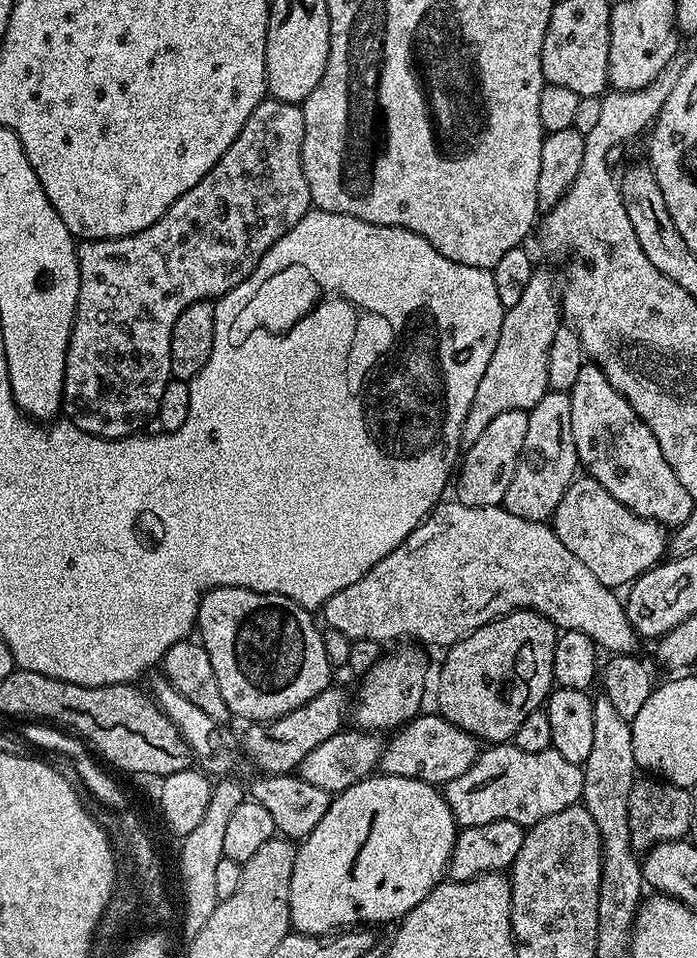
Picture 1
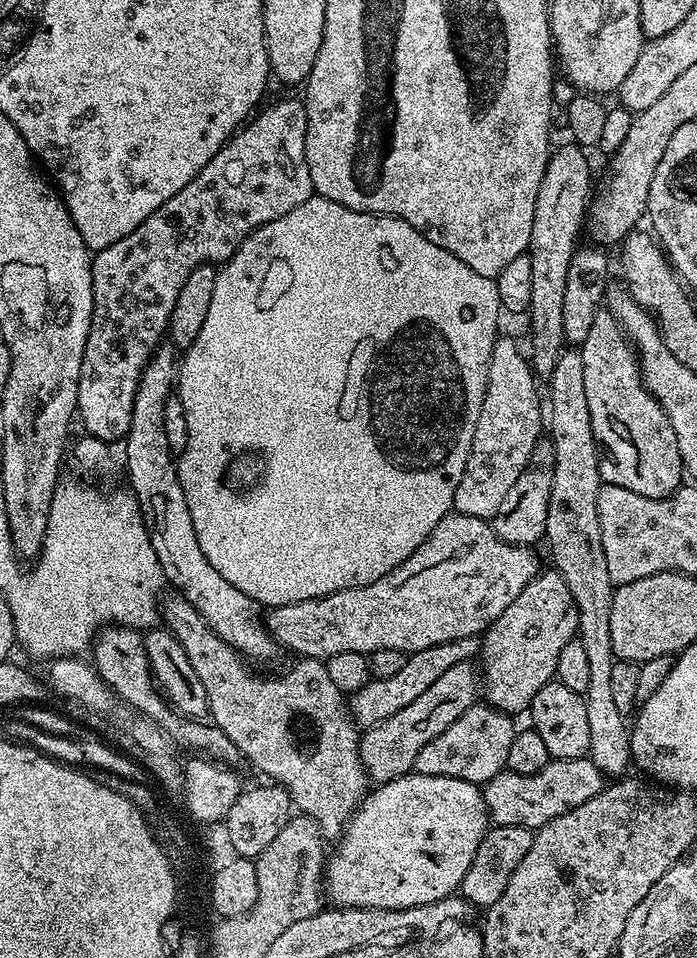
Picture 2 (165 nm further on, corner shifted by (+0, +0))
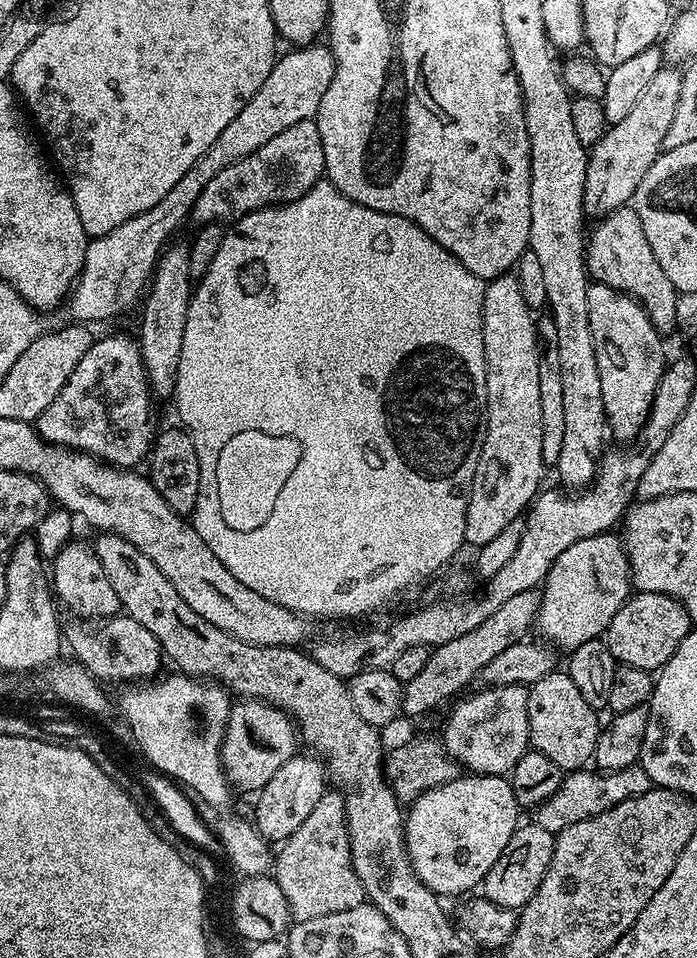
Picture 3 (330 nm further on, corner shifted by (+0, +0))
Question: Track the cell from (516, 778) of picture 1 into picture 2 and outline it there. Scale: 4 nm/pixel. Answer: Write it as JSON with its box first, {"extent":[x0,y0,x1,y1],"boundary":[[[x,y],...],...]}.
{"extent":[483,756,606,829],"boundary":[[[588,756],[569,760],[549,760],[538,774],[514,774],[507,770],[483,785],[484,801],[488,807],[488,818],[496,826],[522,826],[537,829],[546,822],[590,802],[606,786],[604,773],[594,766]]]}

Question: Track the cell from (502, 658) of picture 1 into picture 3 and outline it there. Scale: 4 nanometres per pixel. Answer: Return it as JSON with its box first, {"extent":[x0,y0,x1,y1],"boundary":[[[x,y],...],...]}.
{"extent":[535,530,632,654],"boundary":[[[612,530],[582,538],[550,566],[542,583],[535,631],[540,631],[541,641],[570,654],[582,642],[601,639],[607,633],[614,614],[622,610],[632,591],[632,567],[623,539]]]}

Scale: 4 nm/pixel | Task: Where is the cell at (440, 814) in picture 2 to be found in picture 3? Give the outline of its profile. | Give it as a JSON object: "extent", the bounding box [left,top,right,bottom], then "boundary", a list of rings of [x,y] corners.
{"extent":[404,774,522,898],"boundary":[[[461,774],[456,780],[423,792],[409,808],[412,809],[407,809],[404,818],[404,844],[408,847],[412,869],[417,878],[441,898],[460,895],[463,897],[479,889],[486,874],[490,874],[490,866],[498,862],[502,850],[506,850],[506,842],[510,842],[522,820],[522,809],[514,798],[512,785],[503,776]]]}

